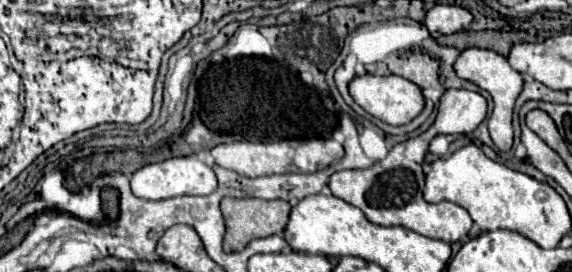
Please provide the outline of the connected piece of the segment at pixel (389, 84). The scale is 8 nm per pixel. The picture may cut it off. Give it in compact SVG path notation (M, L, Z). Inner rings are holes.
M372 74L356 76L348 84L348 90L350 90L350 96L354 98L354 102L360 104L368 114L372 114L374 118L378 118L386 124L392 124L392 126L408 124L424 108L422 90L402 76L372 76Z

